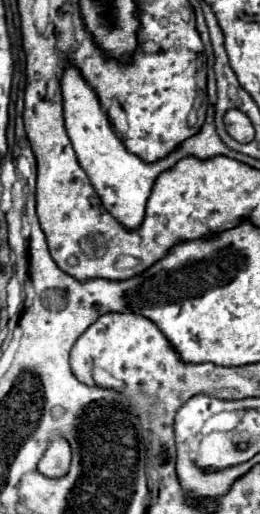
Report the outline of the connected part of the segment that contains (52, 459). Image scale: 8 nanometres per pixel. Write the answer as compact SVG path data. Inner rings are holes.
M54 437L48 451L44 453L38 469L48 477L62 477L70 467L70 445L62 437Z

